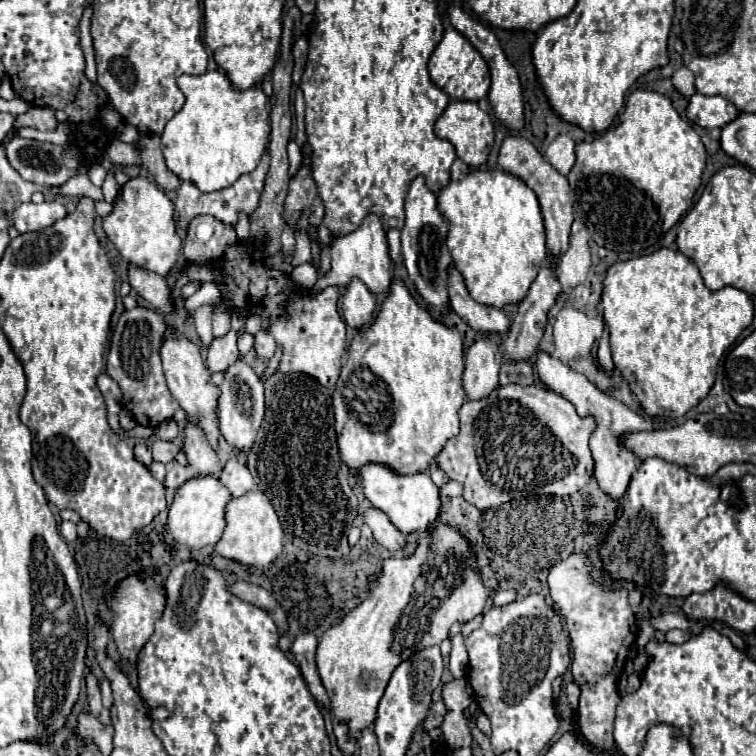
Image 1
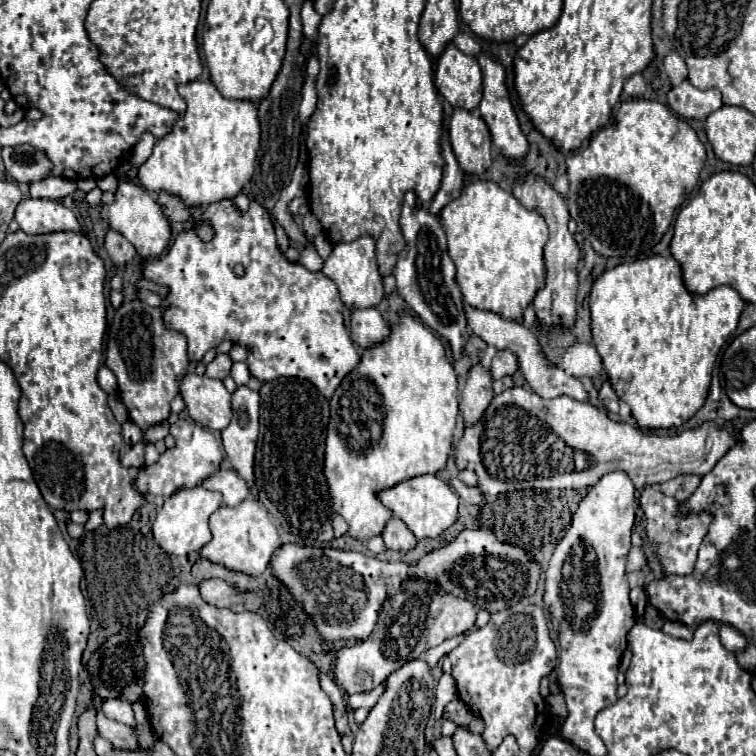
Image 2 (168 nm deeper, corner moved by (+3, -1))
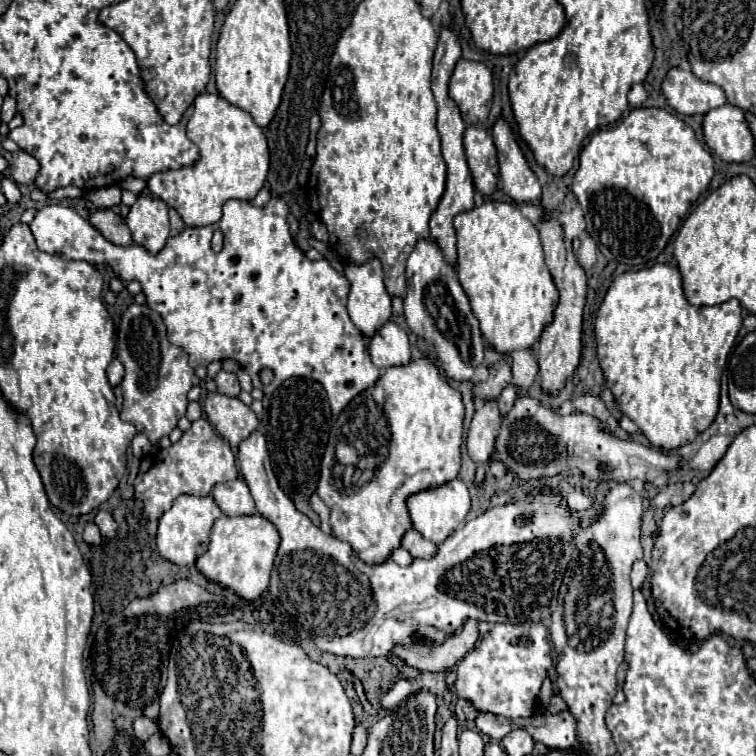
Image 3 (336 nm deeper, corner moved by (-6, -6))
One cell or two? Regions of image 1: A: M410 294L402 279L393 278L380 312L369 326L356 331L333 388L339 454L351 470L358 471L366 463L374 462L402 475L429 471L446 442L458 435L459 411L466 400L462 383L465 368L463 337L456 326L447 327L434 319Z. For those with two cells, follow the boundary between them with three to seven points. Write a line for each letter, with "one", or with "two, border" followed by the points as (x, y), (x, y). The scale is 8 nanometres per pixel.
A: one

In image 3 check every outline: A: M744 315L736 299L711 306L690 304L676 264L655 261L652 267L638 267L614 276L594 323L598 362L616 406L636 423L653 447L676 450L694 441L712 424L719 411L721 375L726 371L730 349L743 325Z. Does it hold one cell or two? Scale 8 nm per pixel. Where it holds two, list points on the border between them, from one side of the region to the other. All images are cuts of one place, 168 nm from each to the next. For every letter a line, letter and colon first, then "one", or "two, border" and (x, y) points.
A: one

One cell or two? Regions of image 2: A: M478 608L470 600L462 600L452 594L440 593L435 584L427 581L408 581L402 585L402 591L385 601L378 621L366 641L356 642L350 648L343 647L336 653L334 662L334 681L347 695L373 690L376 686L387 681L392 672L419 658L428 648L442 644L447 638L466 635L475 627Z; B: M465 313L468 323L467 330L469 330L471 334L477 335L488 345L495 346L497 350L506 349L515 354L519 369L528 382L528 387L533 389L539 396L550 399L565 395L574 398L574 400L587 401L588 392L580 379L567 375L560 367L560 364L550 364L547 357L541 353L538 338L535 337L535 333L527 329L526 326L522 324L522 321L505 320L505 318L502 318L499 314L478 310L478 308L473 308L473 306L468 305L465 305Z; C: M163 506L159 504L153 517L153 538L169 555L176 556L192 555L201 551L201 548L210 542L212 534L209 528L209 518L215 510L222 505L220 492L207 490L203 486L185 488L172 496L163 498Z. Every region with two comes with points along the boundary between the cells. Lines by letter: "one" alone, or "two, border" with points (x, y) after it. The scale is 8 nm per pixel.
A: one
B: one
C: one

